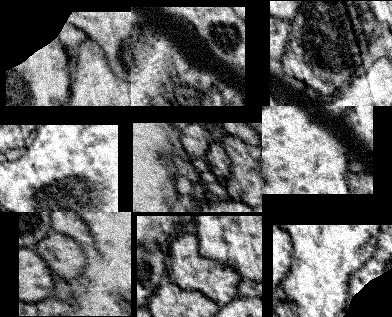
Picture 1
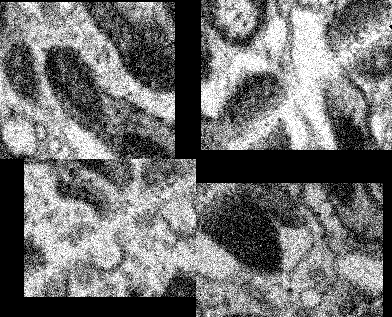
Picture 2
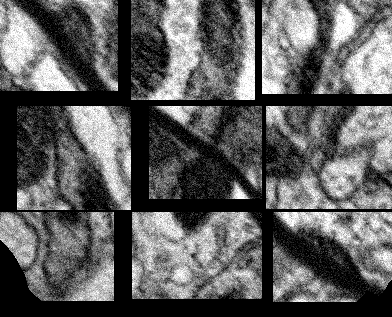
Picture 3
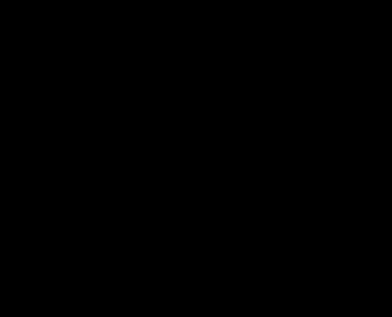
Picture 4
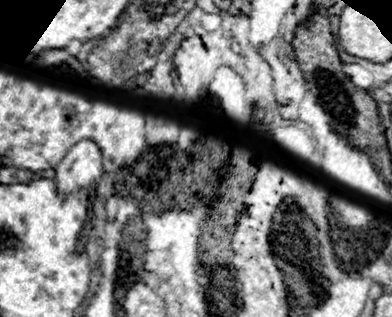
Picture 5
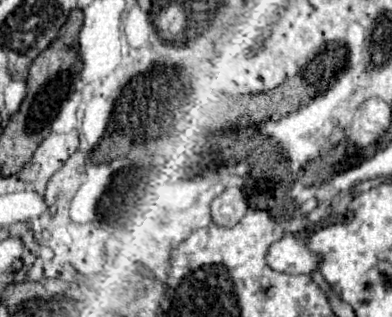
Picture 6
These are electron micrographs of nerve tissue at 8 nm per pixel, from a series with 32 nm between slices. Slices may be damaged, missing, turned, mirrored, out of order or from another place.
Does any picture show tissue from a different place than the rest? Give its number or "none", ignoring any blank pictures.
1

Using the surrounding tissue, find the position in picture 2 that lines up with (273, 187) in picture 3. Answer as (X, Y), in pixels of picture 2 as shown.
(167, 216)

